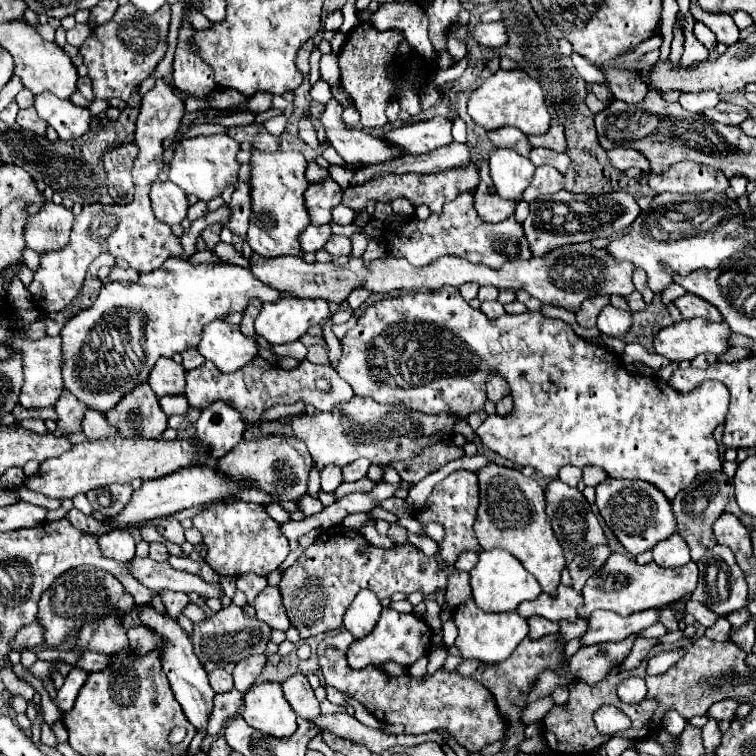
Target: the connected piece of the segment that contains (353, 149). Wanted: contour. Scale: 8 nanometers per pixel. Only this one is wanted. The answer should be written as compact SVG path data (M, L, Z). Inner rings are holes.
M330 100L324 104L324 110L320 112L320 122L326 128L328 142L346 162L380 164L400 156L400 150L390 146L384 138L374 138L368 132L352 130L350 126L346 126L338 100Z

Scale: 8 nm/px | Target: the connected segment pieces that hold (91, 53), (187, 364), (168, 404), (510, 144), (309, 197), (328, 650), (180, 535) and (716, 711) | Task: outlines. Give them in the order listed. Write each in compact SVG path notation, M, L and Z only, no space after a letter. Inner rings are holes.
M126 4L118 6L108 24L96 26L80 46L80 54L88 66L88 76L92 78L94 96L102 100L120 98L126 102L138 82L148 78L162 60L168 48L168 24L170 4L164 4L156 14L146 14L136 10L132 4Z
M188 348L188 350L184 350L182 352L182 366L186 368L186 370L192 370L192 368L198 368L198 366L202 366L206 360L204 360L204 356L196 350L196 348Z
M160 396L160 406L168 416L186 414L188 400L184 396Z
M498 128L498 132L488 132L488 138L498 148L512 148L518 150L522 156L528 156L532 146L526 140L524 132L518 132L518 128Z
M330 178L320 184L308 186L304 200L314 226L322 226L332 220L332 208L342 202L342 194L344 190L338 188L338 184L334 184L334 180Z
M342 630L336 636L328 636L318 644L318 662L328 686L348 692L354 696L366 710L370 710L376 720L384 724L402 724L404 734L424 734L432 730L448 730L458 744L468 752L482 750L485 746L500 740L508 728L504 716L498 712L496 700L488 688L482 684L462 678L456 672L446 672L444 668L436 670L430 678L418 680L412 676L394 678L386 672L368 666L364 670L354 670L346 664L346 648L354 638L350 632Z
M164 518L164 520L160 522L160 526L158 526L158 532L160 532L166 540L170 540L170 542L174 542L174 544L184 544L184 528L180 526L180 522L174 522L174 520Z
M722 700L722 702L714 704L714 706L708 710L708 714L714 716L718 722L720 722L720 720L732 720L738 708L740 708L740 704L738 704L736 700Z

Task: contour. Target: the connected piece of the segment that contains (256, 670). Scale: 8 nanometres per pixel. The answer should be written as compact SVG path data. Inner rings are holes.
M266 654L250 656L246 660L240 660L234 668L234 688L238 688L240 692L246 692L254 684L256 676L264 670L266 660L268 660Z

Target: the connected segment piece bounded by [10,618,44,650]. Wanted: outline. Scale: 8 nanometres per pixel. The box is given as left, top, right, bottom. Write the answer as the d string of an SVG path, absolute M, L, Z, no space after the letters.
M38 618L34 620L34 624L26 624L26 628L18 630L14 634L14 640L10 640L10 650L34 648L36 644L44 644L44 640L42 640L42 624L38 624Z

